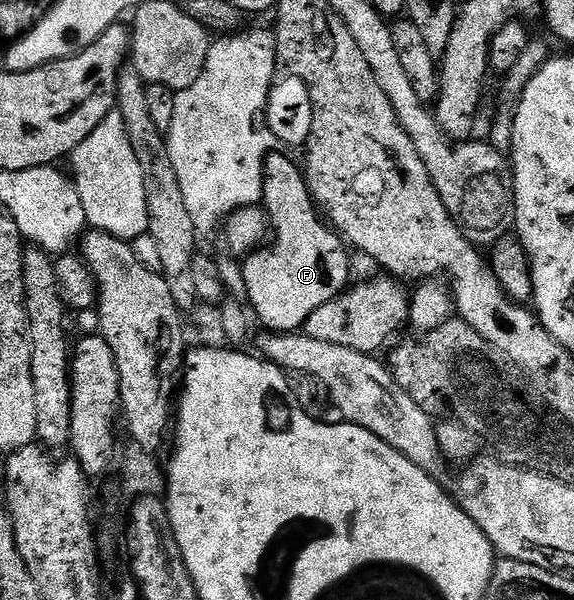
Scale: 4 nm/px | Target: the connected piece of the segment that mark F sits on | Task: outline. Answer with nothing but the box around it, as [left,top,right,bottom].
[241,153,351,333]

